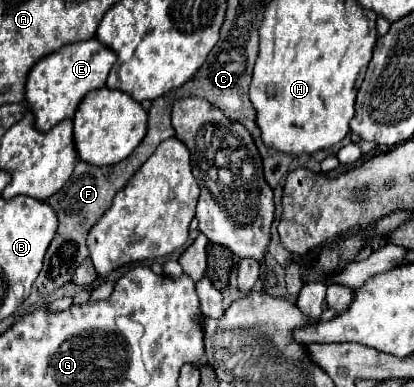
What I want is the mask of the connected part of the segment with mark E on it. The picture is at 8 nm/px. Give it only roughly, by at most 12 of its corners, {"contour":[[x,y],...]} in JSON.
{"contour":[[99,39],[37,61],[25,99],[37,129],[73,117],[117,55]]}

